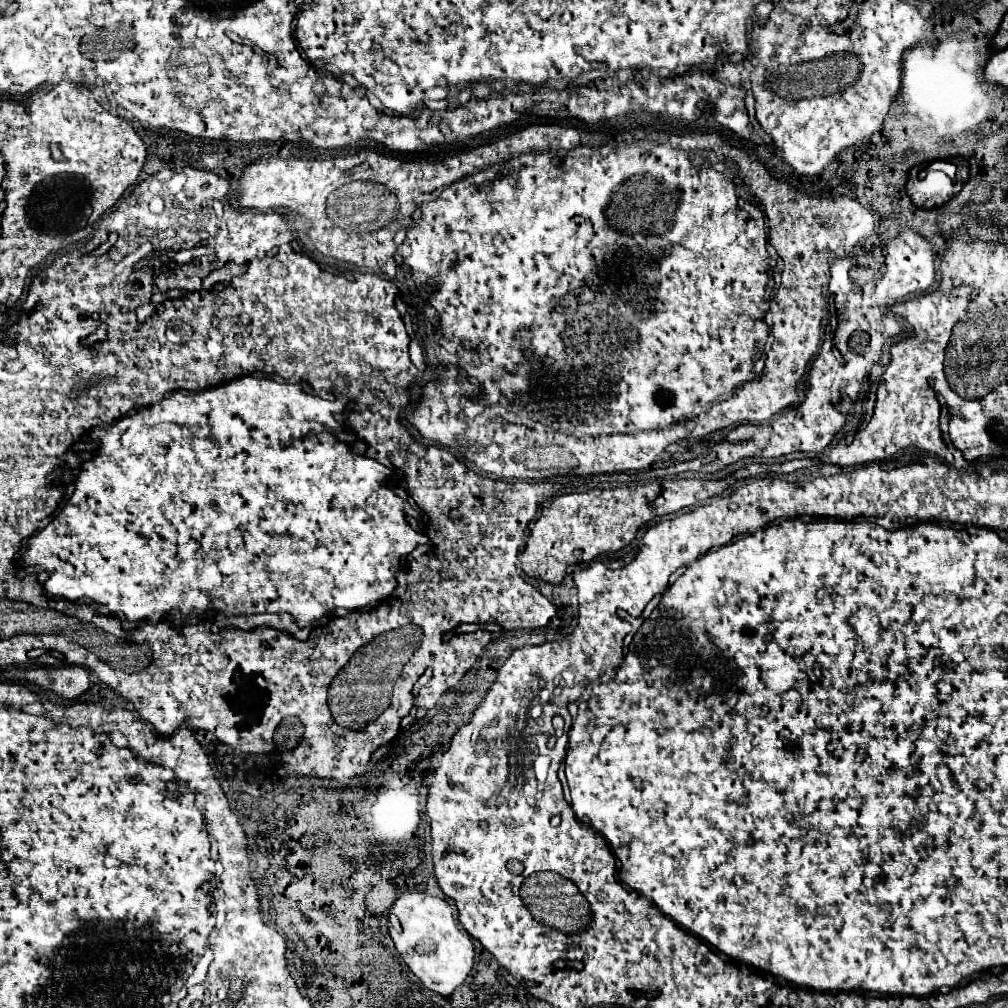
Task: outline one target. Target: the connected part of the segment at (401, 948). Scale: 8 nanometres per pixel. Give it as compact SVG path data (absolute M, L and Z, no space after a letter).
M404 893L392 905L388 919L390 936L399 956L430 991L450 995L464 983L474 965L474 945L446 899L426 893Z

